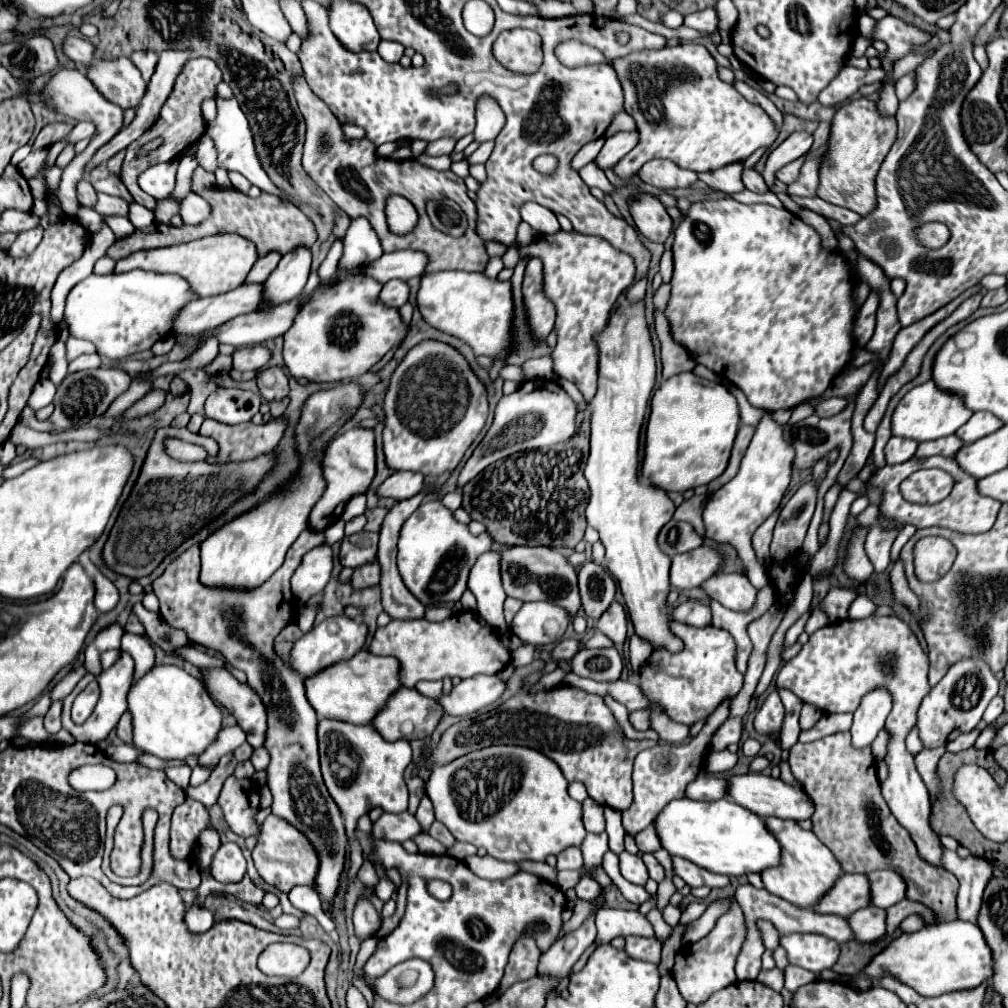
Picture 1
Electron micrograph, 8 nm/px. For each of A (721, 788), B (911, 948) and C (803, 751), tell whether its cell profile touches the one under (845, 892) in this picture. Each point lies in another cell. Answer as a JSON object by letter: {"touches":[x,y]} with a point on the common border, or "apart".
{"A":"apart","B":"apart","C":{"touches":[856,872]}}

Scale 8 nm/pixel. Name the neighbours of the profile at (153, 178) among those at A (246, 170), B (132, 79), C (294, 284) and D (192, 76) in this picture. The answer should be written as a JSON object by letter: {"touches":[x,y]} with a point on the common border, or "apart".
{"A":"apart","B":"apart","C":"apart","D":{"touches":[146,169]}}

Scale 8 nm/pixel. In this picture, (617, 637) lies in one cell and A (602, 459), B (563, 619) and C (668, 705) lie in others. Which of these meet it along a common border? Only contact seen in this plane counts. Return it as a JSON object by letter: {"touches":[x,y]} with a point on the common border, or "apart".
{"A":{"touches":[626,611]},"B":"apart","C":"apart"}

